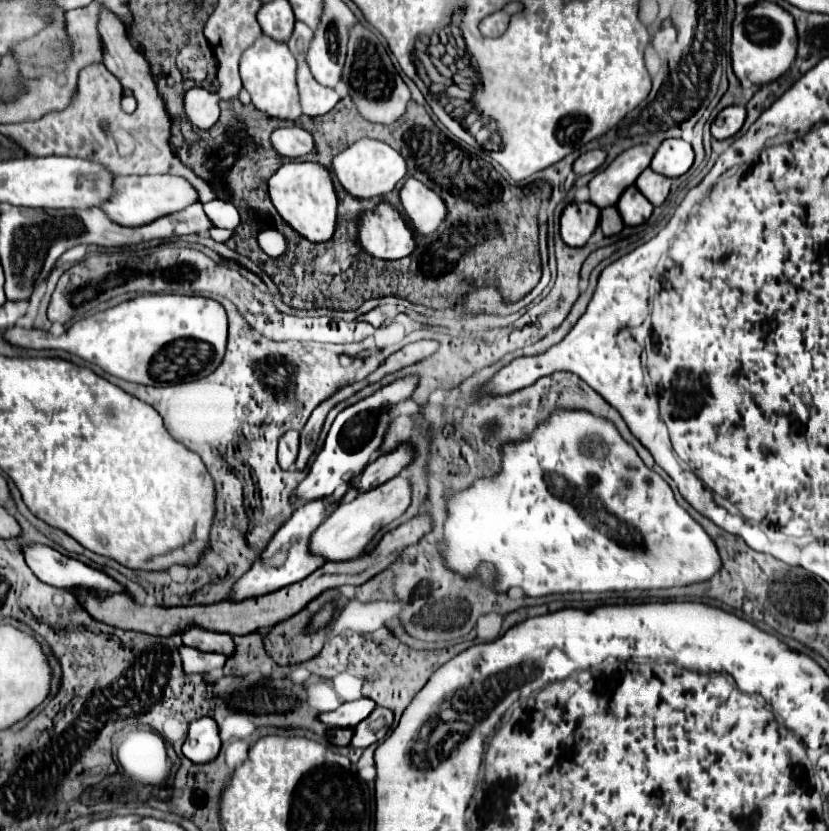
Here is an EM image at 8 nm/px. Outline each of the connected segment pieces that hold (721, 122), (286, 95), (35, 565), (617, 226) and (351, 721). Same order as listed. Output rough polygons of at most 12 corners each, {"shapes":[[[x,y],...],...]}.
{"shapes":[[[725,107],[711,123],[711,135],[729,139],[743,127],[745,107]],[[257,39],[241,57],[243,87],[269,117],[303,115],[289,47]],[[47,545],[23,557],[43,581],[97,595],[127,593],[117,581]],[[615,205],[601,209],[599,225],[605,235],[623,229]],[[367,697],[319,713],[327,727],[355,727],[375,703]]]}

